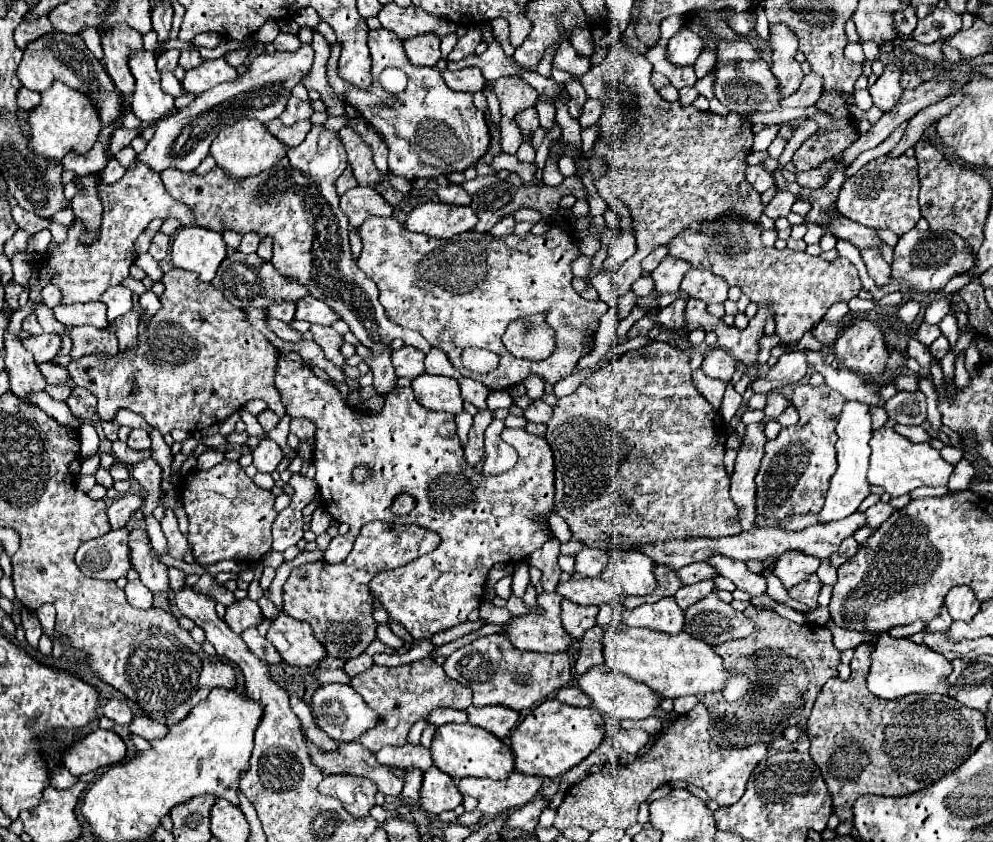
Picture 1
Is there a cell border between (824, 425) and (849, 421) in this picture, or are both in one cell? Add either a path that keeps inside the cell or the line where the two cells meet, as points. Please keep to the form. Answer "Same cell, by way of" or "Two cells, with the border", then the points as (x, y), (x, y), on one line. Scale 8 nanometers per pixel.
Two cells, with the border (824, 505), (830, 480), (837, 470), (837, 450), (835, 445), (838, 441), (838, 435), (835, 429), (842, 415), (845, 403), (849, 401)

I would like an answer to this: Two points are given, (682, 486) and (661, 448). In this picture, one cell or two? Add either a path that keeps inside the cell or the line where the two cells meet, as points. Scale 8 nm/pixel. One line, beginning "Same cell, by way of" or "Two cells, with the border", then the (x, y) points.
Same cell, by way of (666, 468)

